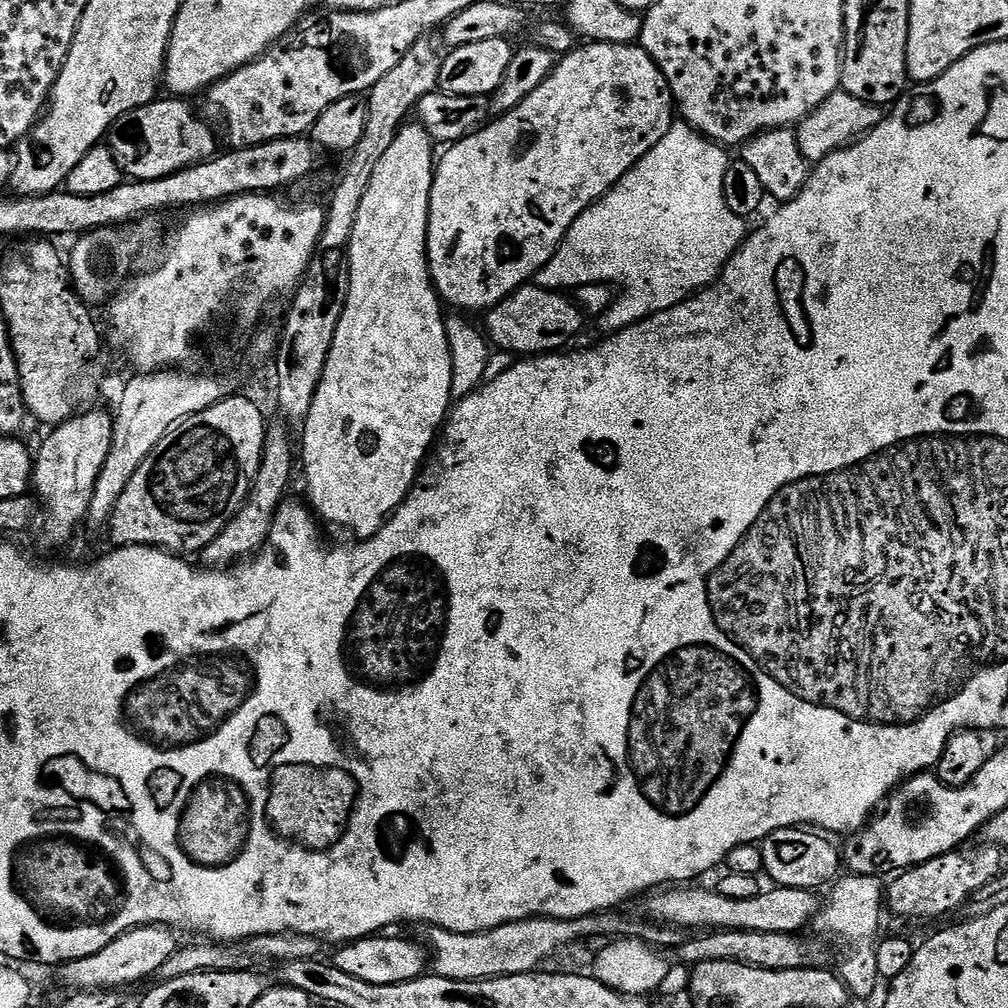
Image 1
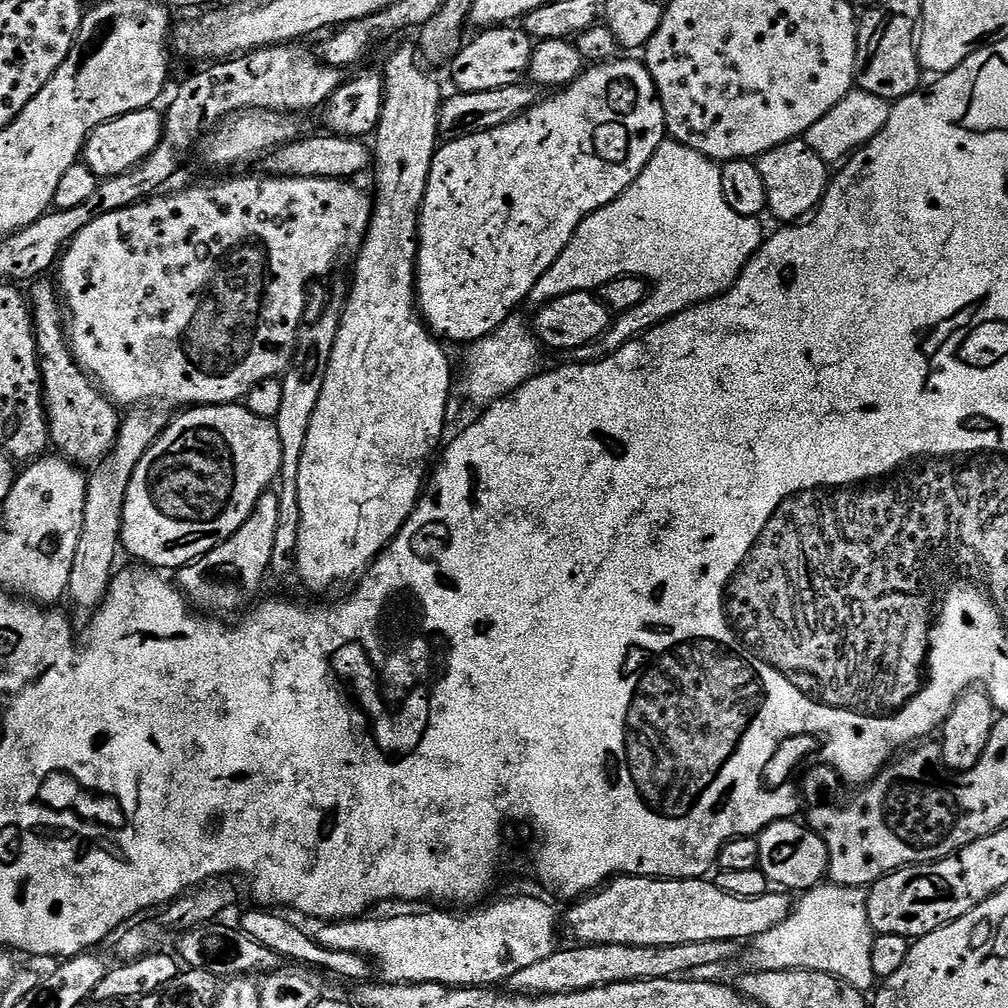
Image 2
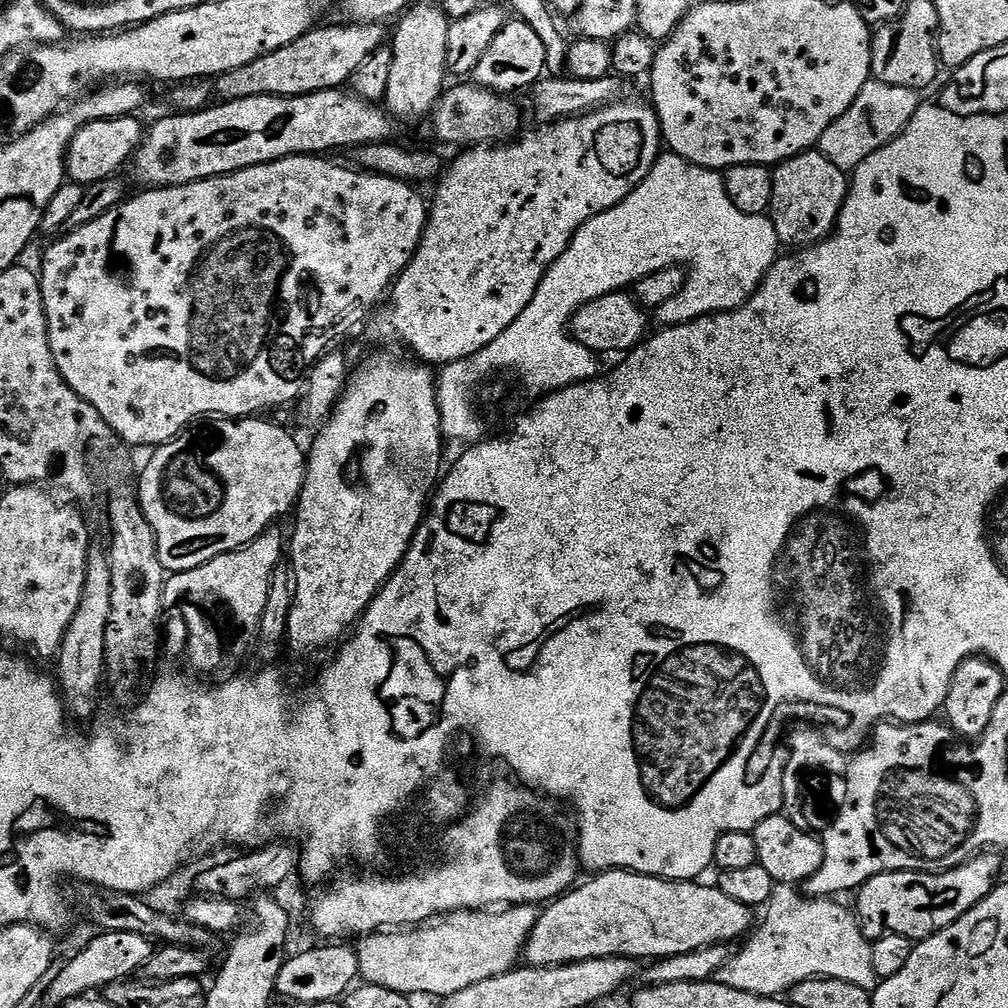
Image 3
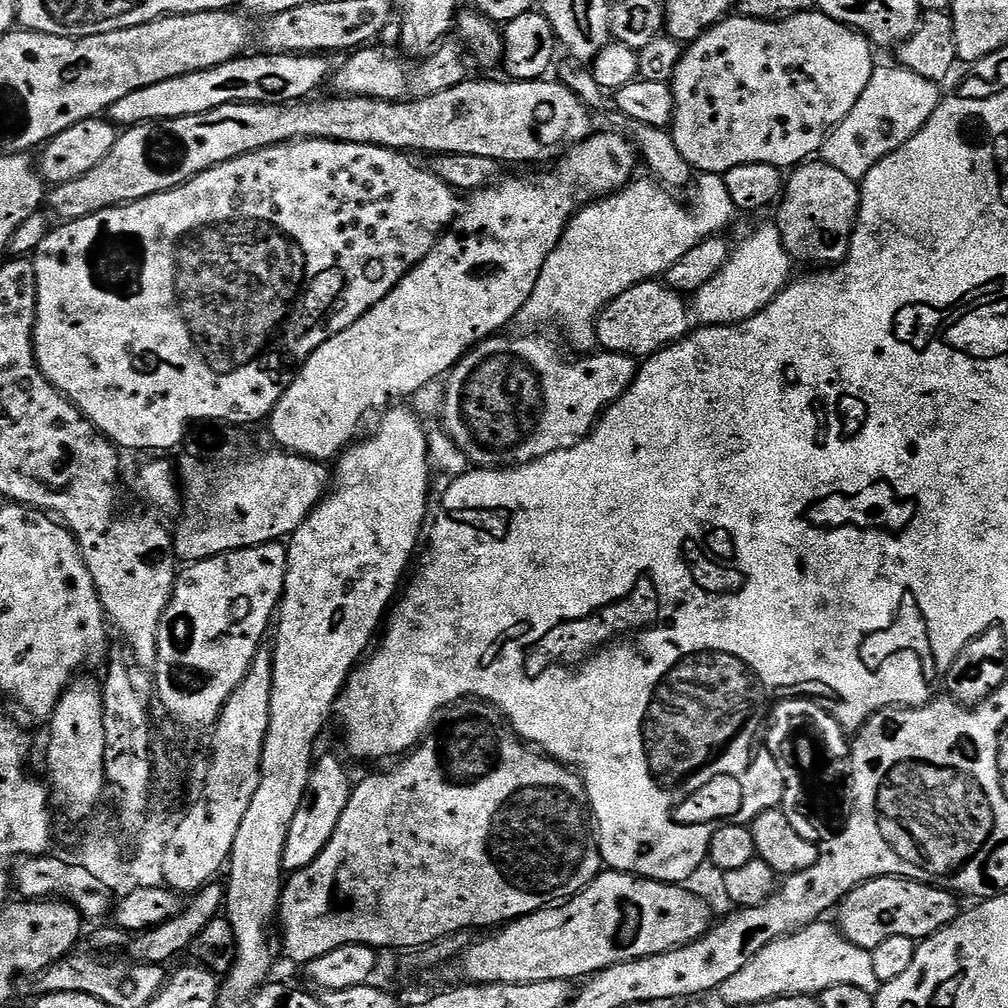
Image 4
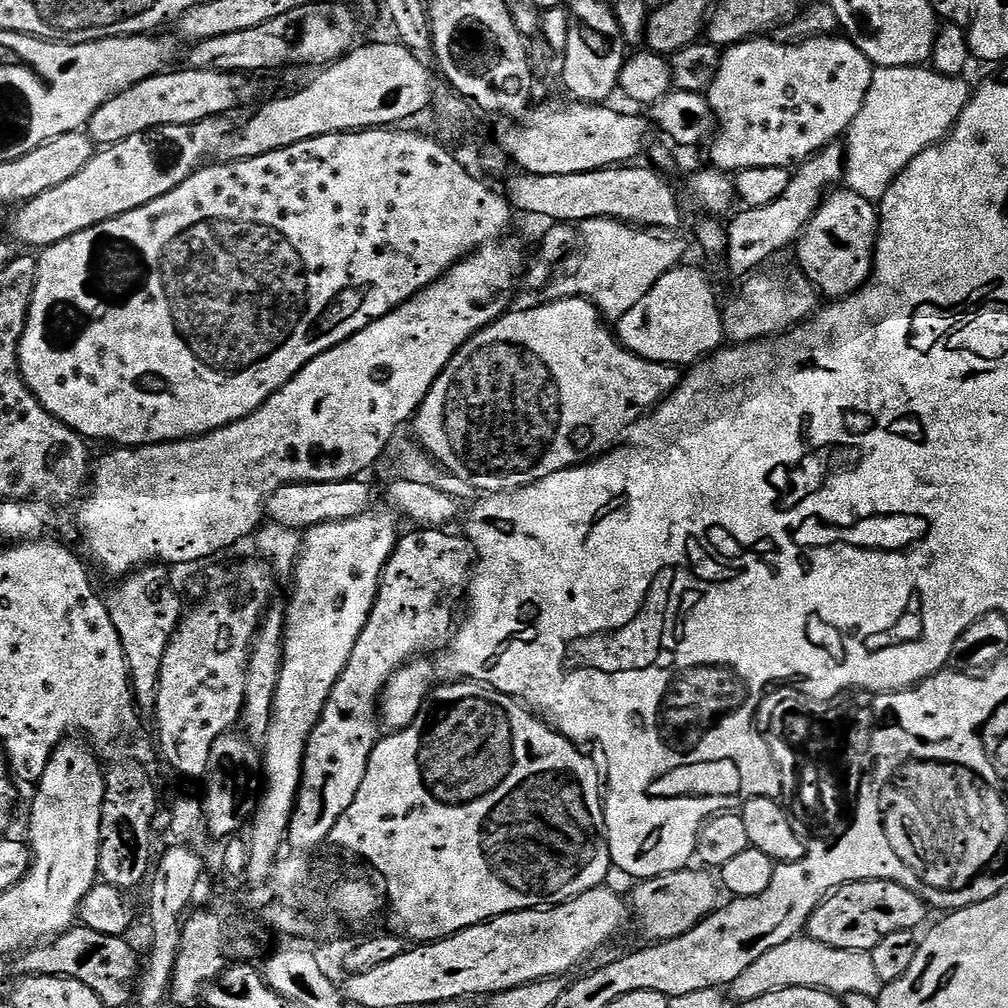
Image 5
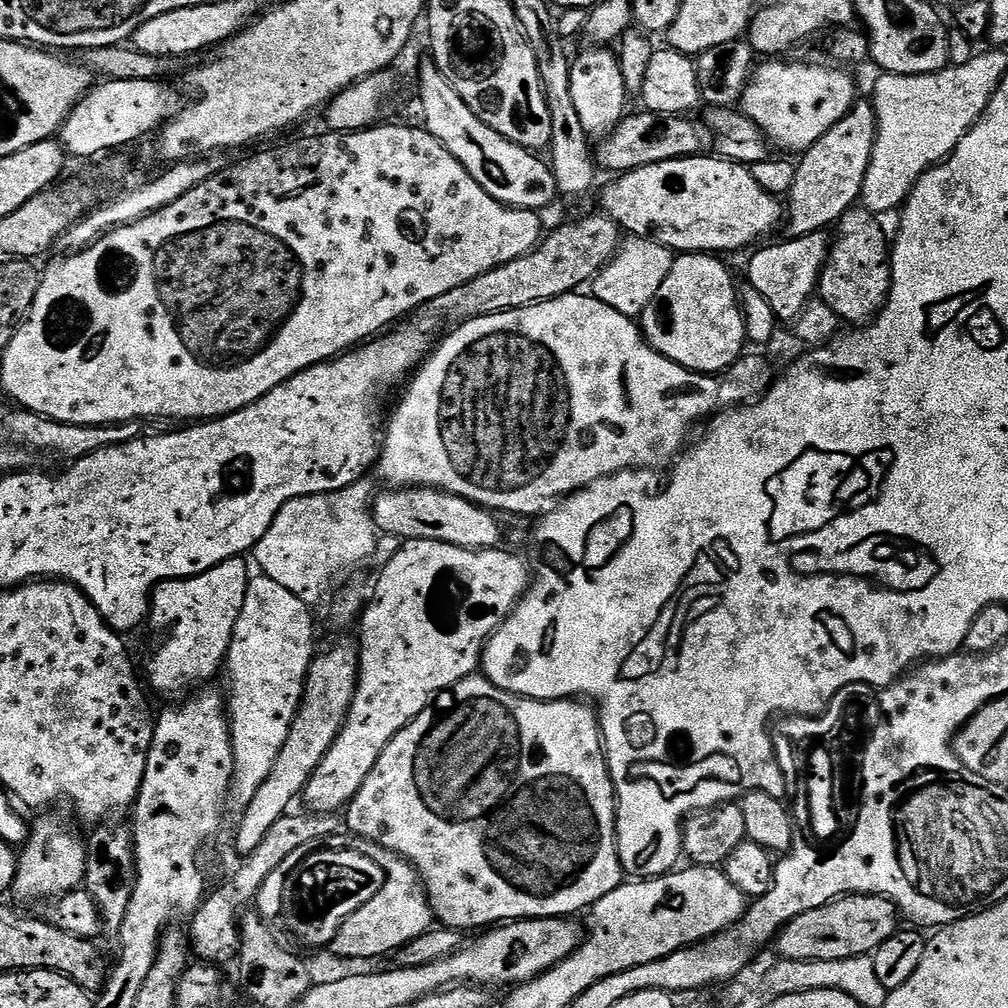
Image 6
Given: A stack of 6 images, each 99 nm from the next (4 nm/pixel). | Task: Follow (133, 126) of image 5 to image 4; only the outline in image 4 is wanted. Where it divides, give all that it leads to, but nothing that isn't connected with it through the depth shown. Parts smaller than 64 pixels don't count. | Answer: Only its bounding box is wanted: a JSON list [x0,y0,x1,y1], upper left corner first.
[110,52,334,126]

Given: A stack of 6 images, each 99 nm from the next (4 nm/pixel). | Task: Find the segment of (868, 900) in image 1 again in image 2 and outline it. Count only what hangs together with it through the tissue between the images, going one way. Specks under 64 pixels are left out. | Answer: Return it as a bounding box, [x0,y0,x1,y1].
[748,882,878,994]

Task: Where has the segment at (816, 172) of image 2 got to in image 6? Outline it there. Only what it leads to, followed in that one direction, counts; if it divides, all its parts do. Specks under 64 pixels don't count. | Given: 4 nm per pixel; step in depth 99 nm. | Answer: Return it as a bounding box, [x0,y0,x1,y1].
[818,206,892,326]

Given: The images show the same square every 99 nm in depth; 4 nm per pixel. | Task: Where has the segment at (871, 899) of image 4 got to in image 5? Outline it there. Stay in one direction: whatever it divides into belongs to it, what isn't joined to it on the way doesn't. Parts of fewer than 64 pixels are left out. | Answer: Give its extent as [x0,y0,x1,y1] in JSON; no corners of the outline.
[806,880,930,952]

